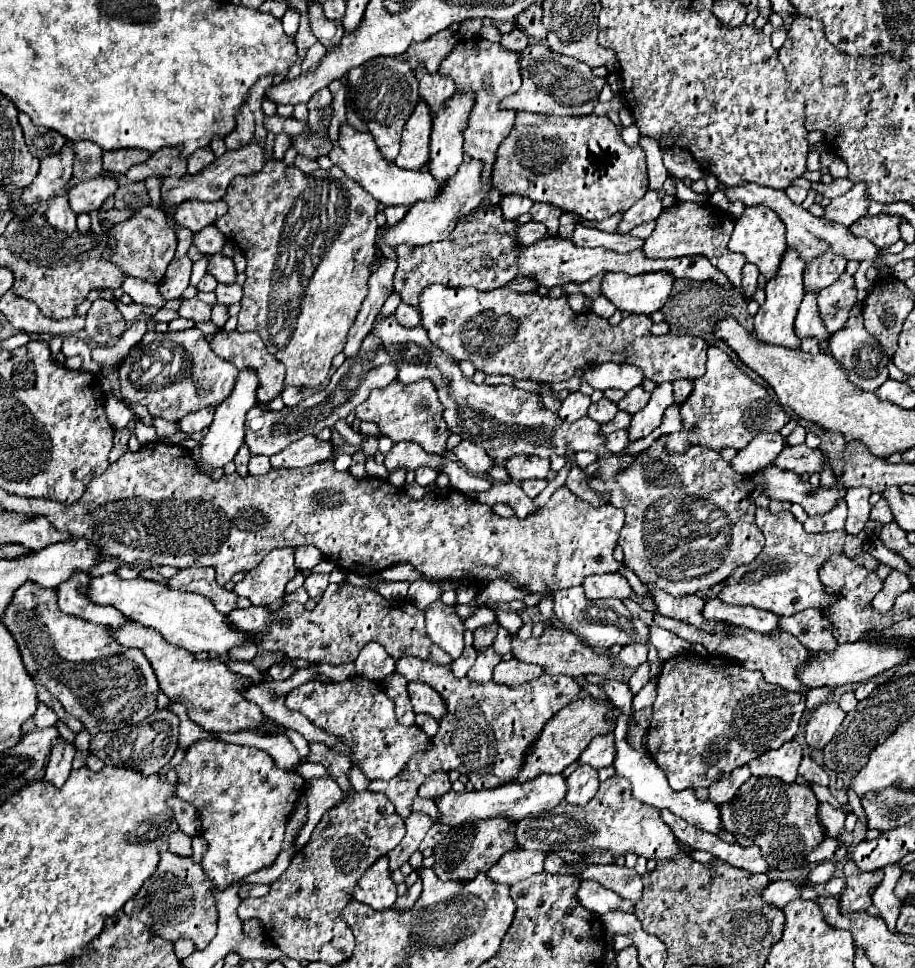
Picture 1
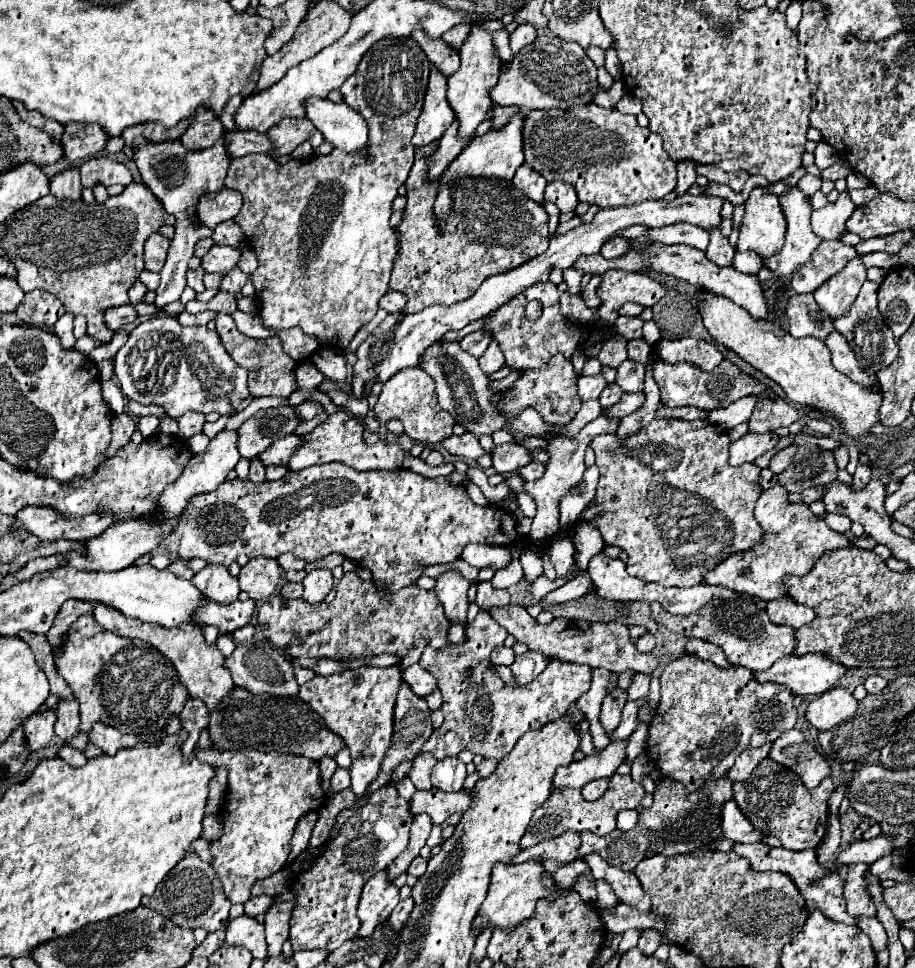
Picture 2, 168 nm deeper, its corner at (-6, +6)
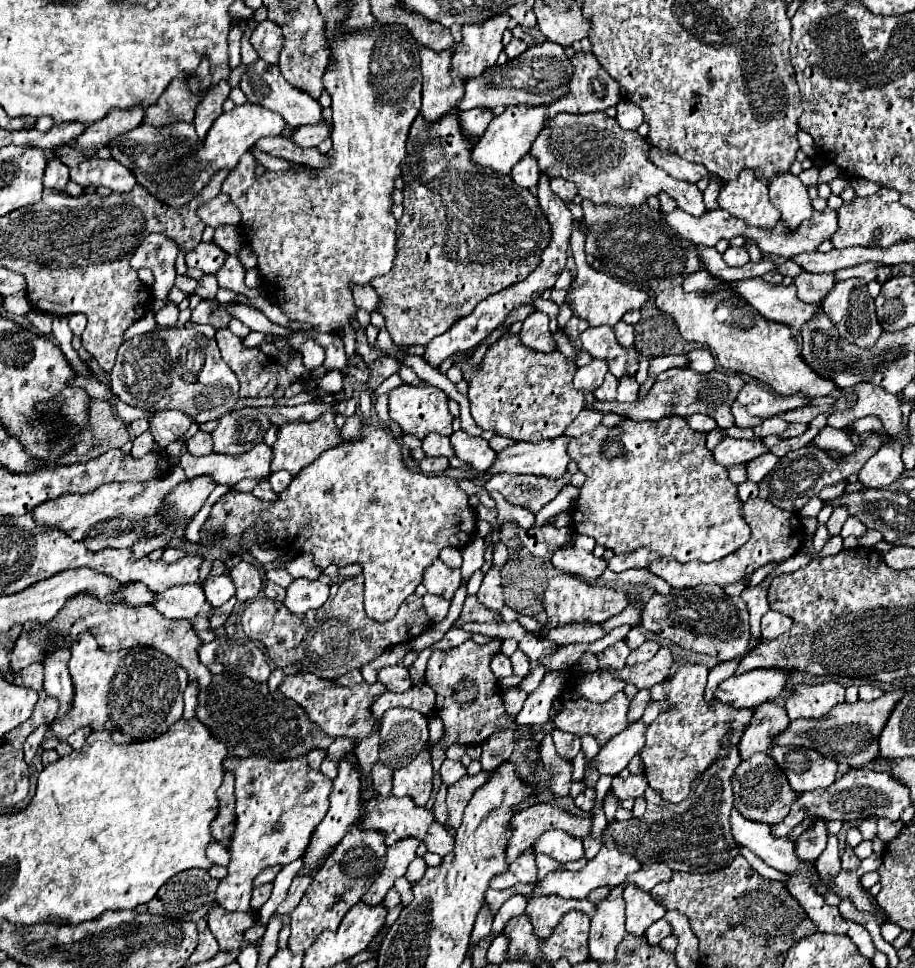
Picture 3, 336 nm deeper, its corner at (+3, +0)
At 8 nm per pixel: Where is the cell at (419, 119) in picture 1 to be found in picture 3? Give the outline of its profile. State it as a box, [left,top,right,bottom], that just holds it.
[421,47,463,121]

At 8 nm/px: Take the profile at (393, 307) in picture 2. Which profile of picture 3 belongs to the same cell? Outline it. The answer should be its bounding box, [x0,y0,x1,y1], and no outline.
[353,285,379,313]

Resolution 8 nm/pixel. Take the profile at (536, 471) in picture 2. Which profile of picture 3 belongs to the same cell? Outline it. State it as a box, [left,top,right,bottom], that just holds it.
[483,461,577,511]

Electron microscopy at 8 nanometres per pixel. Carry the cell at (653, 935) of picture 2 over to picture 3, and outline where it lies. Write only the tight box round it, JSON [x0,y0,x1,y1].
[645,919,671,945]

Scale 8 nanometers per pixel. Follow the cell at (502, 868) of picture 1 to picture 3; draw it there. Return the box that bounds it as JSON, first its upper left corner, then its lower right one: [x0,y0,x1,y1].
[531,831,583,863]

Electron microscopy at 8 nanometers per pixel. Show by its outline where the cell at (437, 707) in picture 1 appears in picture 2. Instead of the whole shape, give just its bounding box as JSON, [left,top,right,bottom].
[402,665,436,697]

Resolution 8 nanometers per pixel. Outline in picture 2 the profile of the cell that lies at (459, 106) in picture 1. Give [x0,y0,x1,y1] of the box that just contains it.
[448,23,500,137]

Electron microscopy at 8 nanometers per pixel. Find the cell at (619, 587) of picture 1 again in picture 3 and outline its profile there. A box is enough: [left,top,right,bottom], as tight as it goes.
[553,549,607,581]

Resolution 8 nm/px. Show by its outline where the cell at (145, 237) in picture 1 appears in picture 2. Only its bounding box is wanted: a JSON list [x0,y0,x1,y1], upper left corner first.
[144,233,170,271]

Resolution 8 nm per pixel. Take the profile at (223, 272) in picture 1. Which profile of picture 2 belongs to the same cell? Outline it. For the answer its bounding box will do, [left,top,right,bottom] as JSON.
[202,245,240,273]

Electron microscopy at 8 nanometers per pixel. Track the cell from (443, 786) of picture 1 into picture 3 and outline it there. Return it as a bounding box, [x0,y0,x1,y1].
[439,759,467,787]

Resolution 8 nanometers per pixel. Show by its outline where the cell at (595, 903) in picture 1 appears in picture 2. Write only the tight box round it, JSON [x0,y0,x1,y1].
[544,859,592,885]

